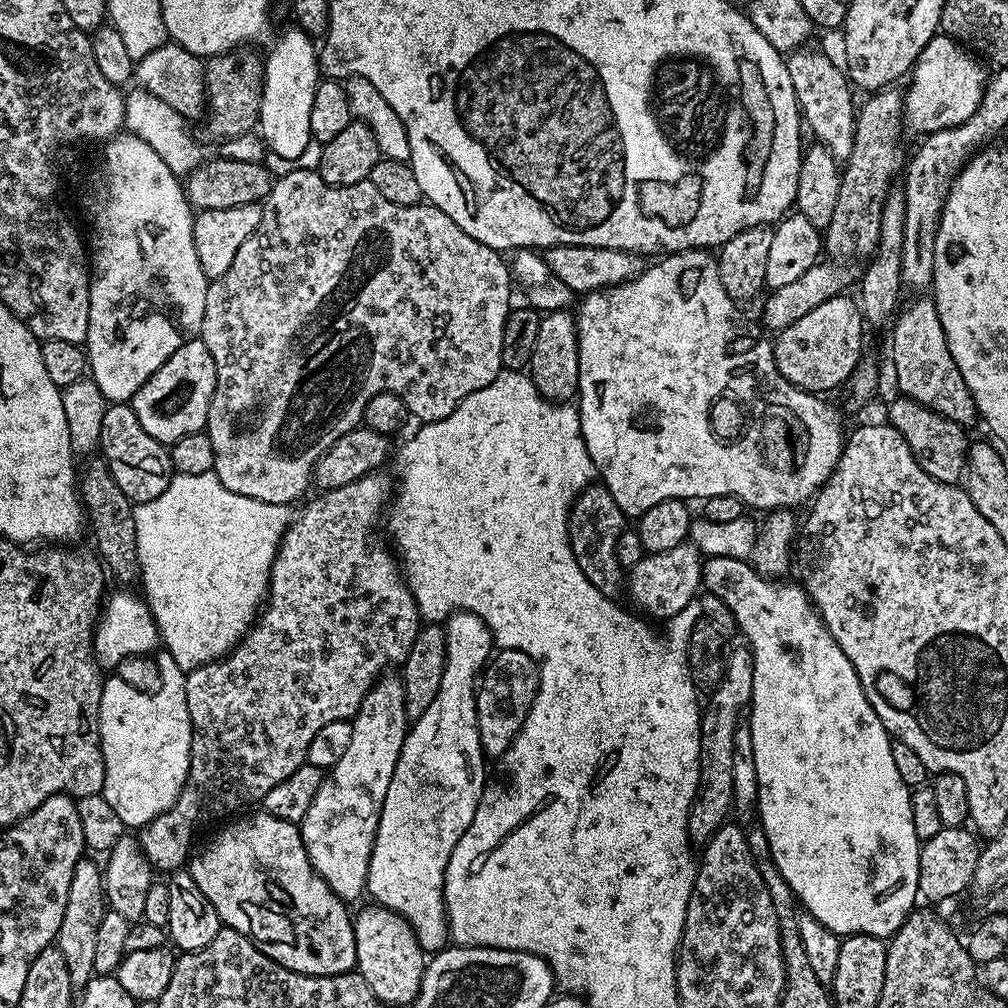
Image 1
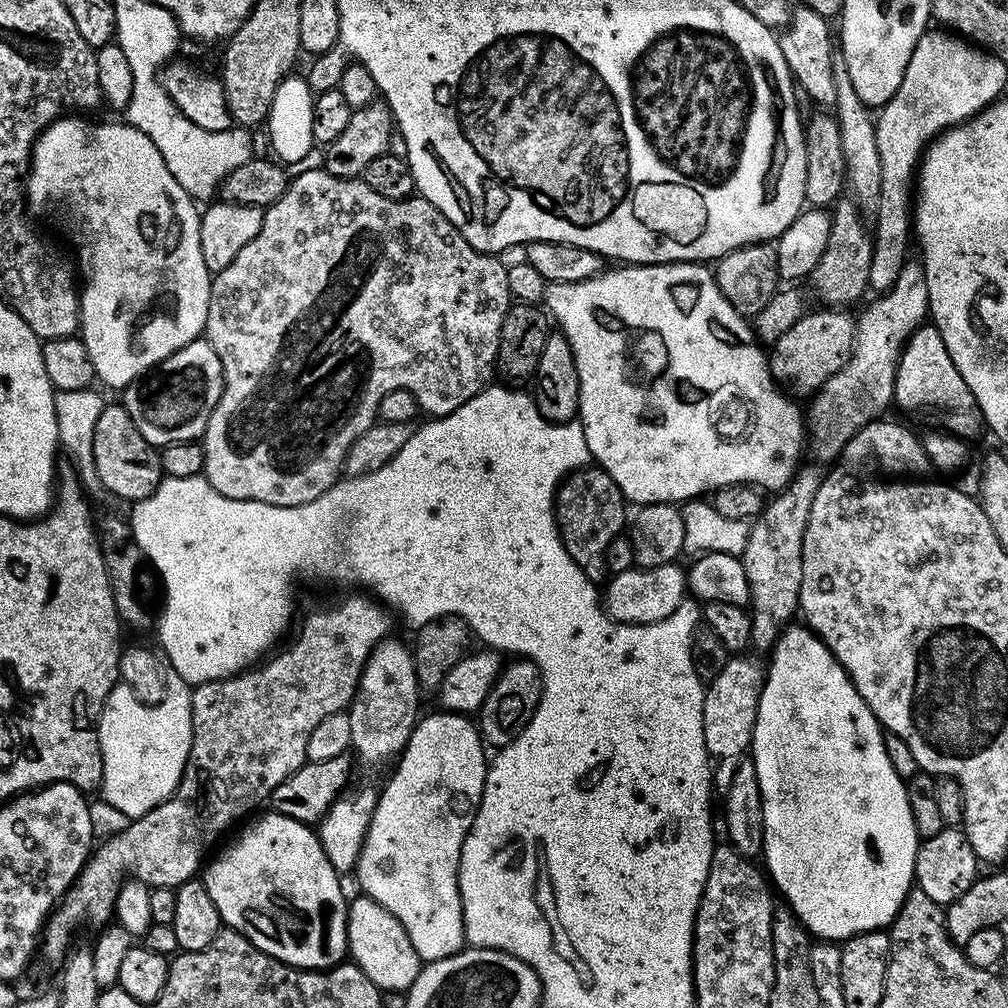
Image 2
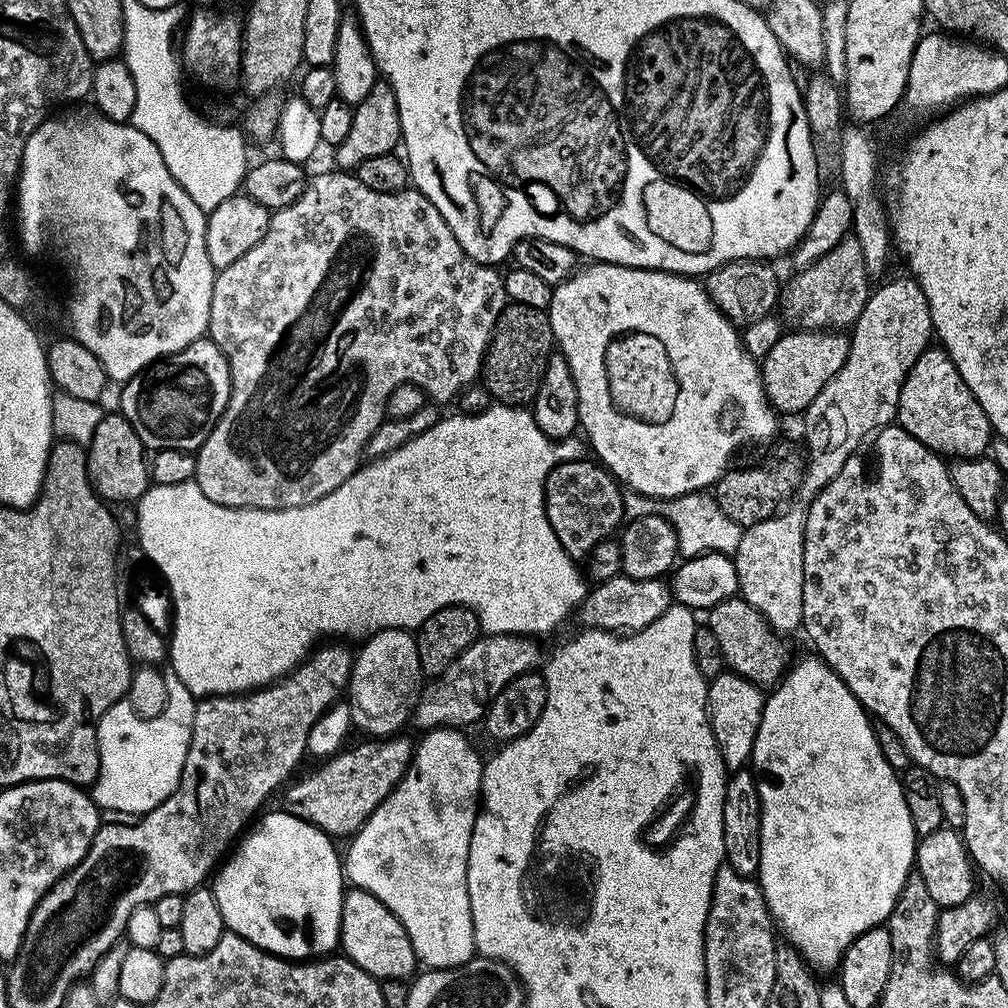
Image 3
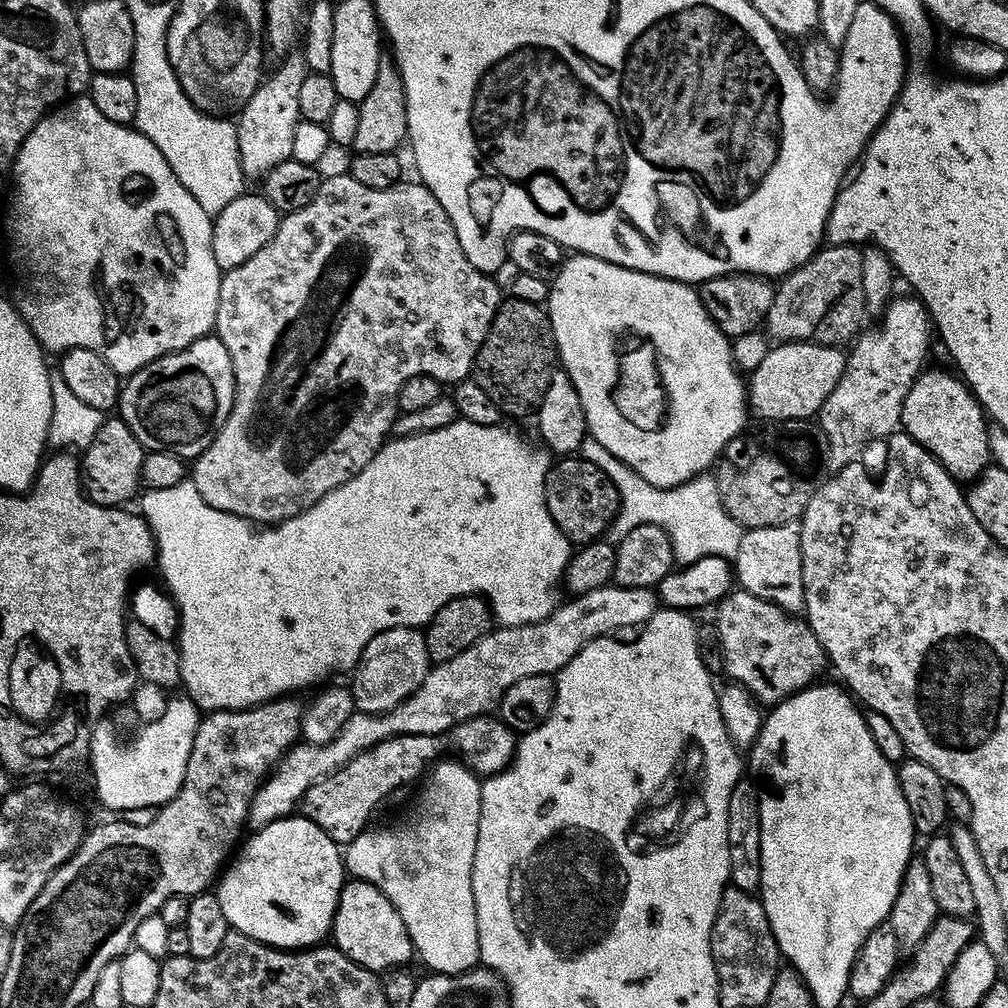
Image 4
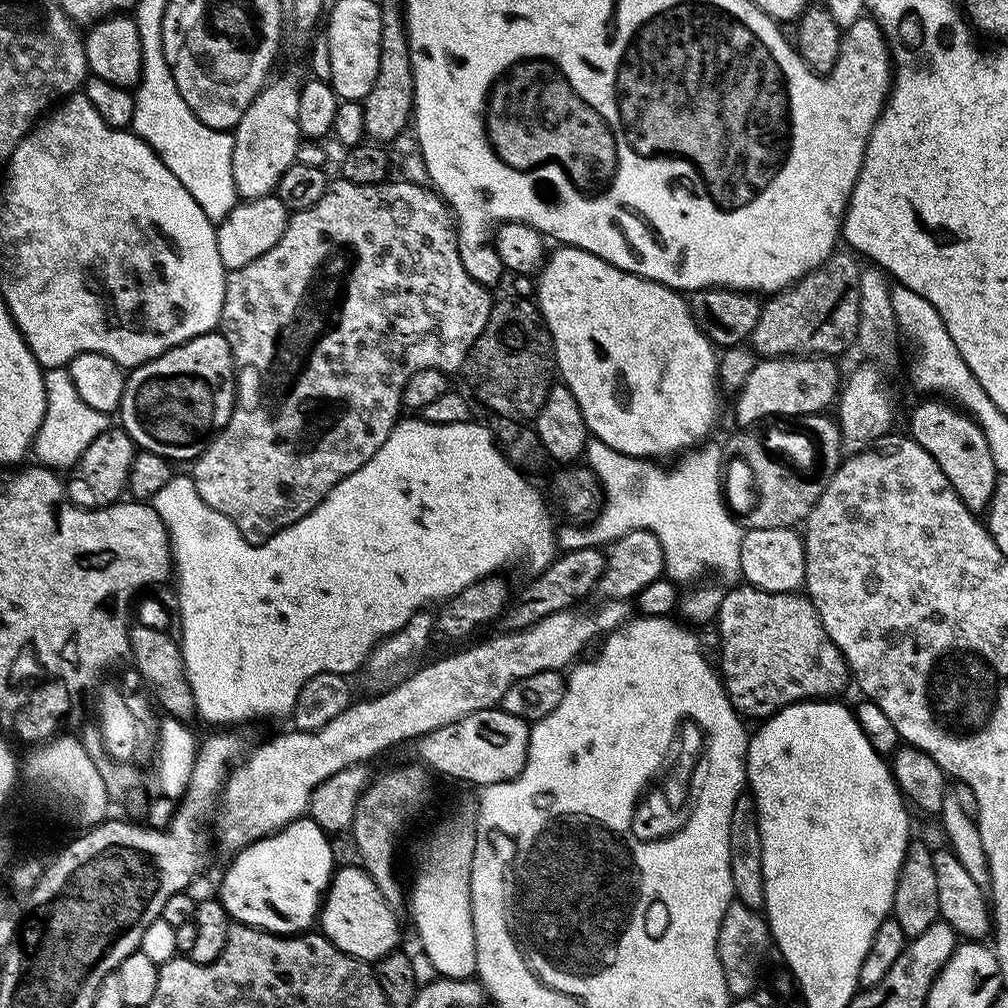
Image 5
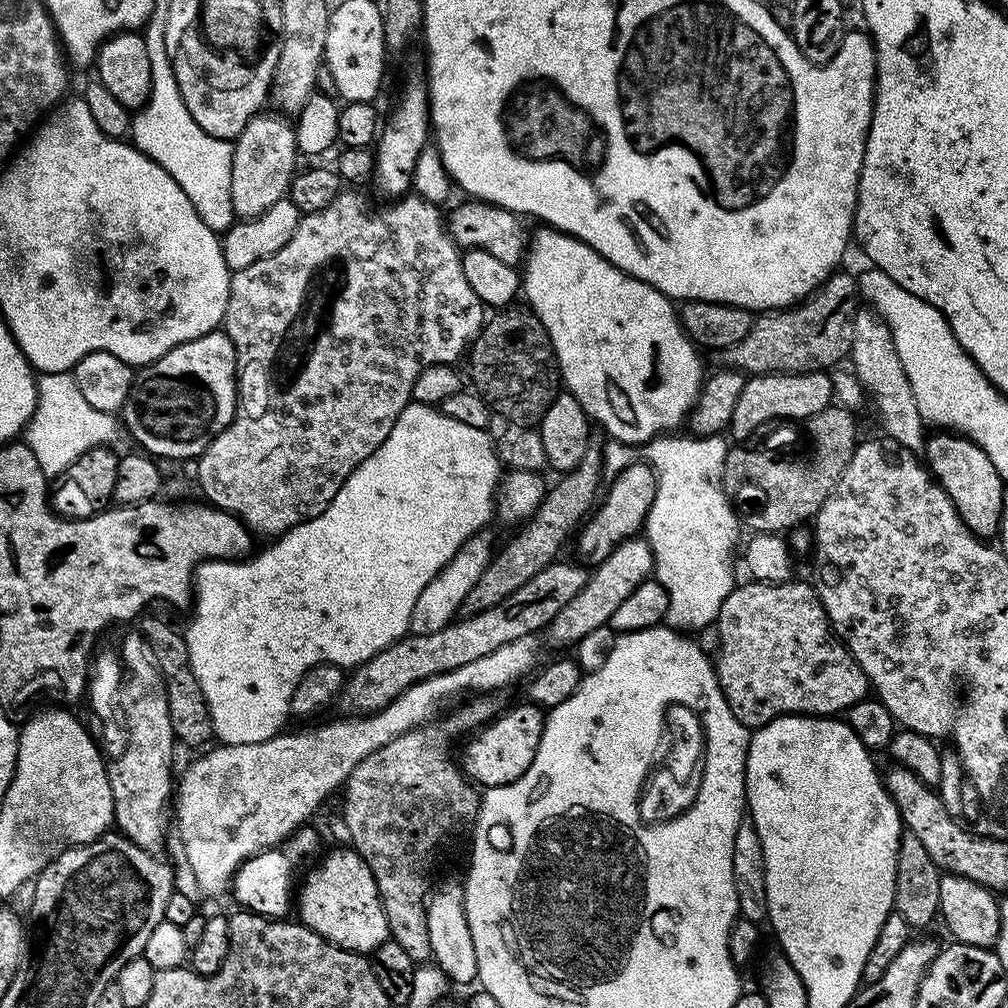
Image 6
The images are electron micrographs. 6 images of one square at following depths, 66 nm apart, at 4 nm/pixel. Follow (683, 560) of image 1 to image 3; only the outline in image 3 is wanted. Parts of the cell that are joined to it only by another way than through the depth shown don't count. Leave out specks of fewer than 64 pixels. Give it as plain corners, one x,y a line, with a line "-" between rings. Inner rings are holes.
623,574
596,584
584,597
578,609
584,628
600,628
604,632
631,634
641,632
650,622
662,618
673,603
671,587
663,579
630,578

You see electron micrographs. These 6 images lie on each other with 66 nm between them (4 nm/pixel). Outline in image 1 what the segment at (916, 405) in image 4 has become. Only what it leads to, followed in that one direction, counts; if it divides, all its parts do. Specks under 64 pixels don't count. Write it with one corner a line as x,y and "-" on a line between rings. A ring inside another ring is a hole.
931,299
916,300
906,308
891,325
892,364
896,367
899,391
954,422
965,426
977,423
978,413
972,391
966,386
966,378
962,378
962,370
958,370
954,362
954,354
950,354
935,303

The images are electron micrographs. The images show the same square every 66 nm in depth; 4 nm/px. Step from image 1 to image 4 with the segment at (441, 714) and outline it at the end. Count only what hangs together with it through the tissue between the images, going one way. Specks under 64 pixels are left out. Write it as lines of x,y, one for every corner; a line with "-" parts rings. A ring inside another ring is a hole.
437,759
427,769
419,785
421,788
416,796
416,805
409,810
405,820
388,824
385,828
369,827
346,845
342,855
349,877
378,886
378,890
390,898
394,910
398,910
406,926
408,937
412,939
418,960
420,956
421,962
433,973
453,976
459,972
469,972
481,963
472,871
474,850
478,846
478,818
482,810
482,780
459,759
444,759

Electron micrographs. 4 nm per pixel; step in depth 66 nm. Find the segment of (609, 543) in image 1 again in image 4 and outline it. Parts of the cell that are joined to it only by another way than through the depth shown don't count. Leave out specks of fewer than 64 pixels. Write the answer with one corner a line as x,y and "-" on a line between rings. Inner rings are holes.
567,456
557,459
549,467
544,479
544,497
560,532
569,543
579,546
599,539
611,527
621,496
612,480
596,463
581,456

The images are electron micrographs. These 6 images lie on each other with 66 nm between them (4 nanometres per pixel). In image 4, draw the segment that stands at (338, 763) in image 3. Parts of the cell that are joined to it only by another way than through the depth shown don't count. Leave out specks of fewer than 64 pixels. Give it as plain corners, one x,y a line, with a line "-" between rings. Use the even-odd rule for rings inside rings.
492,714
470,718
439,736
392,736
365,752
359,752
353,760
346,762
346,766
314,782
314,786
304,791
304,799
300,801
298,808
307,820
317,824
335,844
346,846
369,827
368,819
371,818
372,811
395,788
400,788
411,780
421,779
425,769
443,753
440,751
444,744
452,751
449,753
459,757
477,776
487,778
511,765
517,743
517,733

